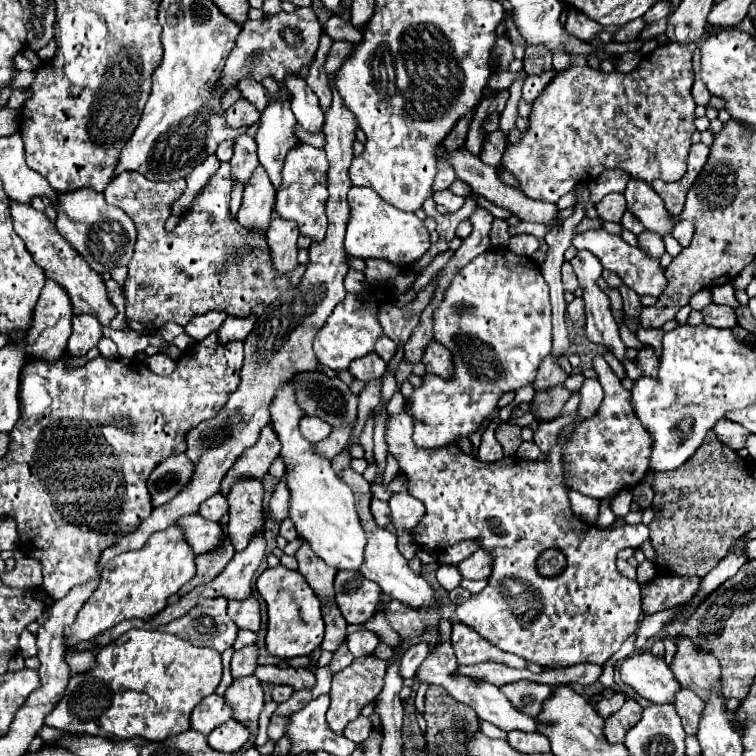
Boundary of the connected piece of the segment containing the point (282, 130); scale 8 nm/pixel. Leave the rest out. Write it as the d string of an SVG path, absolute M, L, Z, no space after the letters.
M270 76L262 80L262 86L266 88L266 92L270 94L270 104L264 108L262 116L260 116L260 128L254 136L256 144L258 144L258 160L260 164L266 168L268 176L270 176L270 182L272 186L278 190L280 188L280 170L284 166L284 160L286 160L286 154L296 148L300 144L300 138L294 134L294 126L296 126L296 118L290 110L290 100L286 96L282 96L280 92L280 86L282 82L276 82L272 80Z

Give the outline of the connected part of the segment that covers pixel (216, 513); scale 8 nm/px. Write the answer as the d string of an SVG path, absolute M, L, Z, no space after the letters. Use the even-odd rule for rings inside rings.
M216 494L212 498L208 498L204 504L200 504L198 514L206 520L214 520L220 522L220 518L228 512L228 500L222 494Z

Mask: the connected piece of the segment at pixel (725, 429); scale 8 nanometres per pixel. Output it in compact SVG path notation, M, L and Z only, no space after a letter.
M720 418L720 420L716 422L714 434L716 434L716 438L718 438L722 444L726 444L728 448L732 448L732 450L738 452L738 450L744 448L744 440L746 440L746 436L748 436L748 430L746 430L744 426L740 426L740 424L736 424L736 422L730 422L730 420L726 420L726 418Z

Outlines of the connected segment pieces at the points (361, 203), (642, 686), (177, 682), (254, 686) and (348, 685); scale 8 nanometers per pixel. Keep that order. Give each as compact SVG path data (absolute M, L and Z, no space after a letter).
M352 188L348 192L348 204L350 204L350 222L344 240L348 254L358 258L382 258L394 262L400 268L407 268L430 248L430 232L426 230L424 222L413 212L400 212L398 208L380 200L380 196L376 196L376 192L372 192L370 188Z
M652 654L628 656L620 666L620 676L652 704L674 704L674 696L682 688L666 662Z
M132 628L114 642L98 650L100 664L82 676L72 676L60 704L44 720L46 726L60 728L70 734L94 734L108 740L124 740L142 736L150 742L162 742L168 736L190 730L190 712L208 694L216 690L222 678L220 652L214 648L198 648L190 642L156 630Z
M244 676L236 678L228 690L228 700L232 700L232 712L234 718L242 724L248 724L250 732L258 730L258 716L264 706L264 692L260 686L260 680L256 676Z
M362 656L358 660L354 660L348 668L344 668L342 672L338 672L332 678L332 690L330 690L330 708L328 708L328 726L342 734L346 722L352 722L360 710L370 704L374 700L374 696L378 696L382 684L384 684L384 674L386 674L386 660L374 658L374 656Z

